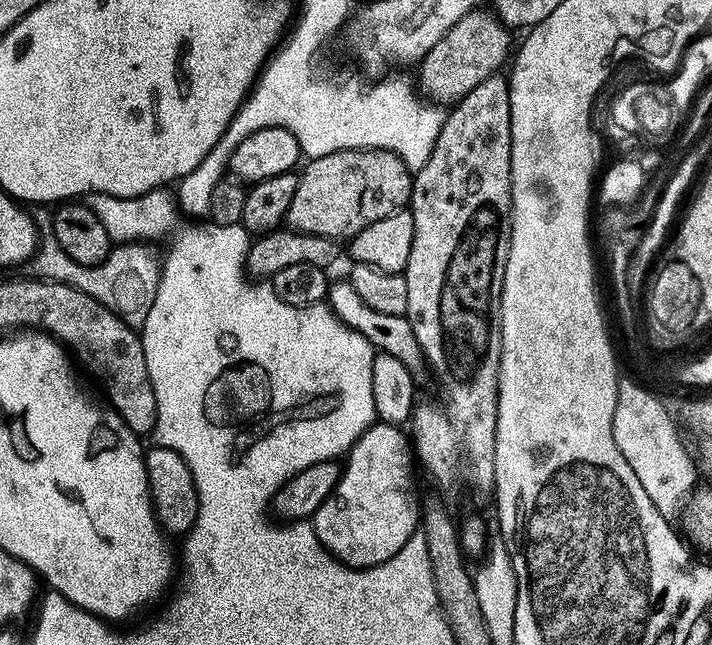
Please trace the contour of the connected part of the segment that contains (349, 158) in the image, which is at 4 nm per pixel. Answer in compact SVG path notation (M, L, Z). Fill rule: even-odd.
M347 148L308 160L303 168L286 221L294 232L344 242L366 230L366 226L407 209L412 199L413 173L390 150Z

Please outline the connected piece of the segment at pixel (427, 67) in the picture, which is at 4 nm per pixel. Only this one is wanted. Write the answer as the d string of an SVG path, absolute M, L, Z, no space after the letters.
M477 6L469 10L418 62L420 68L420 80L418 88L429 101L441 106L451 106L457 100L470 94L478 82L484 82L486 78L497 75L500 68L509 59L508 56L509 29L496 17L495 11L488 12L483 6Z

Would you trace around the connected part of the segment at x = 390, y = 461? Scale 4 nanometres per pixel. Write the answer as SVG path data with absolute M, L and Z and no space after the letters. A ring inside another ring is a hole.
M383 422L373 423L371 428L365 430L360 439L356 441L347 453L348 465L343 465L340 473L340 480L336 483L336 489L322 502L322 506L318 506L318 510L310 517L312 529L318 534L318 542L322 542L322 546L329 552L335 560L341 560L343 564L350 568L372 568L376 564L386 562L390 558L394 558L394 554L398 554L402 550L402 546L406 546L406 542L410 537L418 531L418 525L421 523L421 499L416 498L416 480L412 477L412 464L414 466L414 448L410 443L409 437L404 436L399 427L395 424L386 424Z

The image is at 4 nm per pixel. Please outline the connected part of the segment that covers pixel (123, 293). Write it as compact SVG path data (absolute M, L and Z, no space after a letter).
M51 234L39 241L35 256L30 261L31 275L41 280L53 280L74 286L82 290L82 294L90 294L106 310L118 314L126 326L140 330L146 322L146 314L150 314L150 306L154 306L154 294L158 294L158 282L162 267L161 253L156 253L148 242L120 242L113 247L111 254L102 265L104 276L96 276L93 269L82 266L58 246L58 238Z

